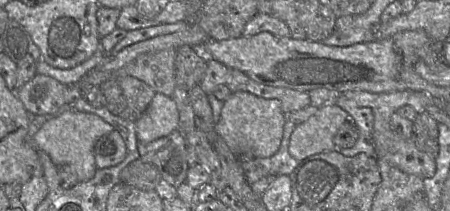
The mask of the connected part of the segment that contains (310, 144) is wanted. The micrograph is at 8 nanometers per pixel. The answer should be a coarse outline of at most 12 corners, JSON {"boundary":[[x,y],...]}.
{"boundary":[[325,104],[296,126],[290,155],[303,161],[335,151],[334,136],[349,119]]}

